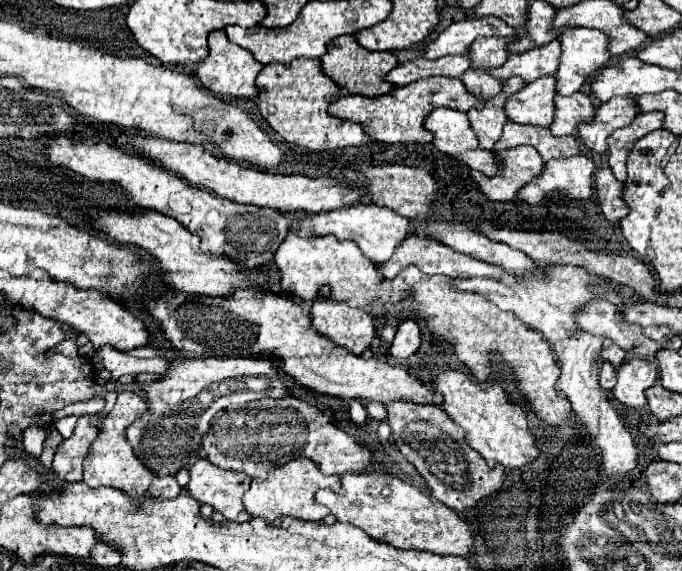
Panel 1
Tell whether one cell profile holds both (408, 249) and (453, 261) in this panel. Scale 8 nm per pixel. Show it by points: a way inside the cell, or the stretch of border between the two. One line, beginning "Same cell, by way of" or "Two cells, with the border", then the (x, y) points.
Same cell, by way of (442, 251)

